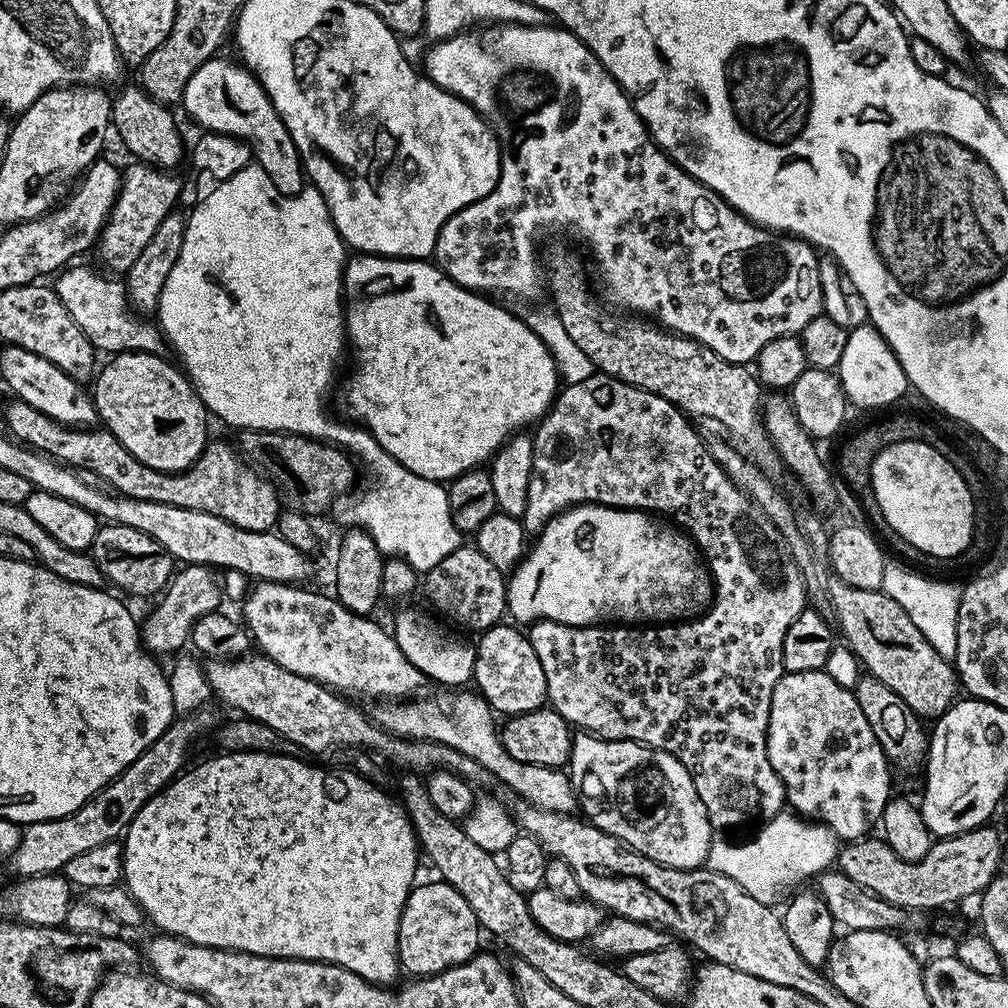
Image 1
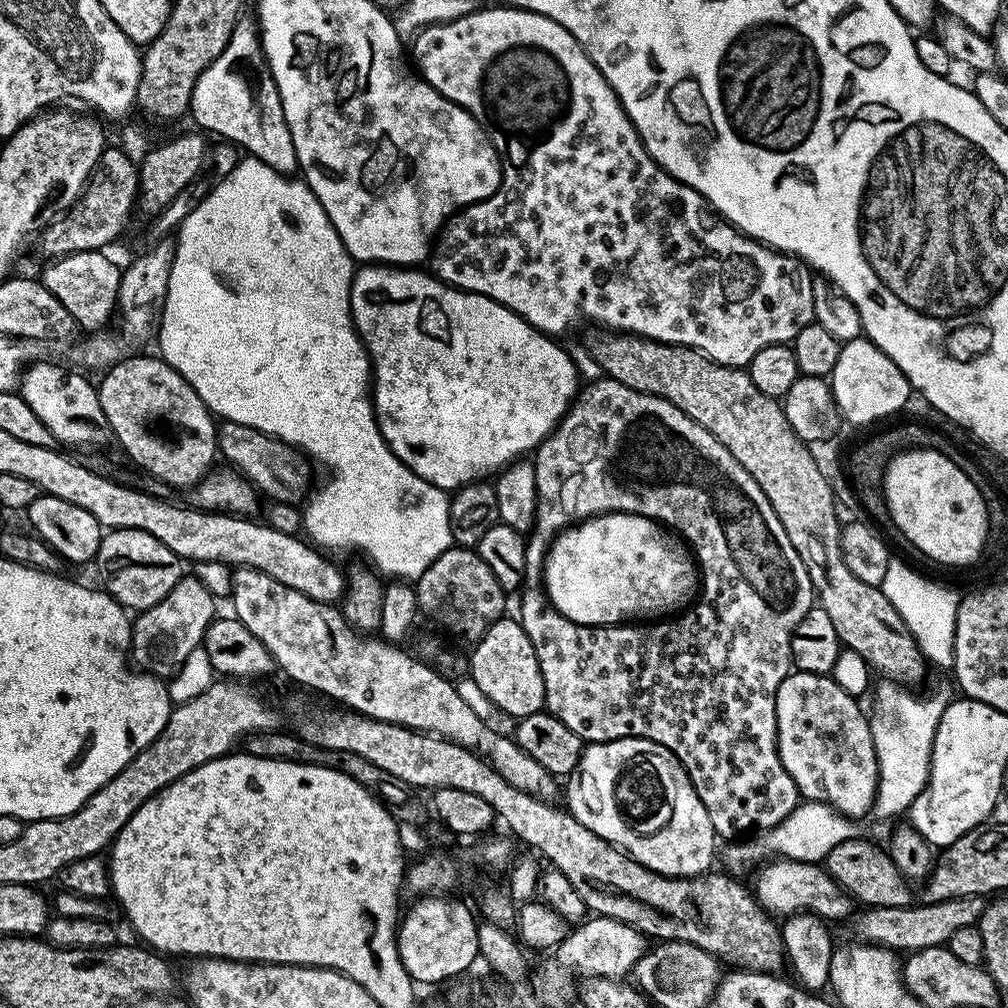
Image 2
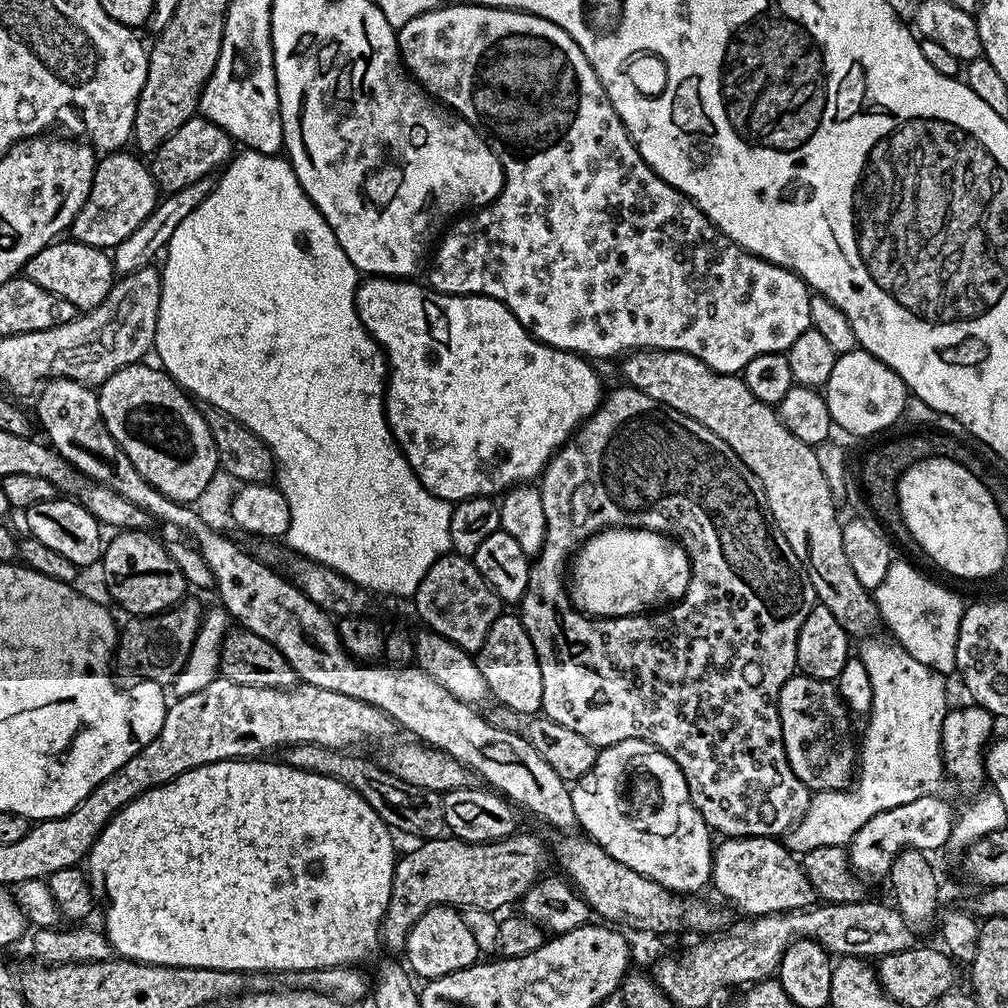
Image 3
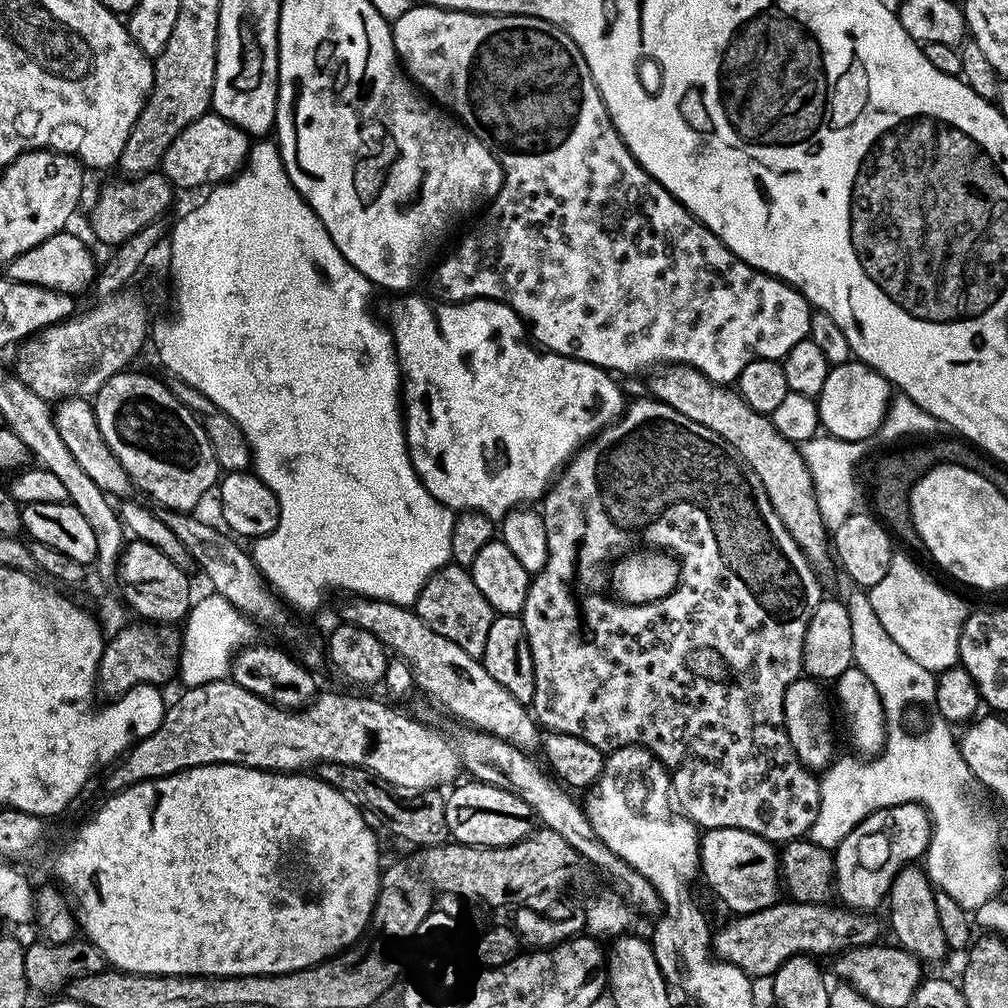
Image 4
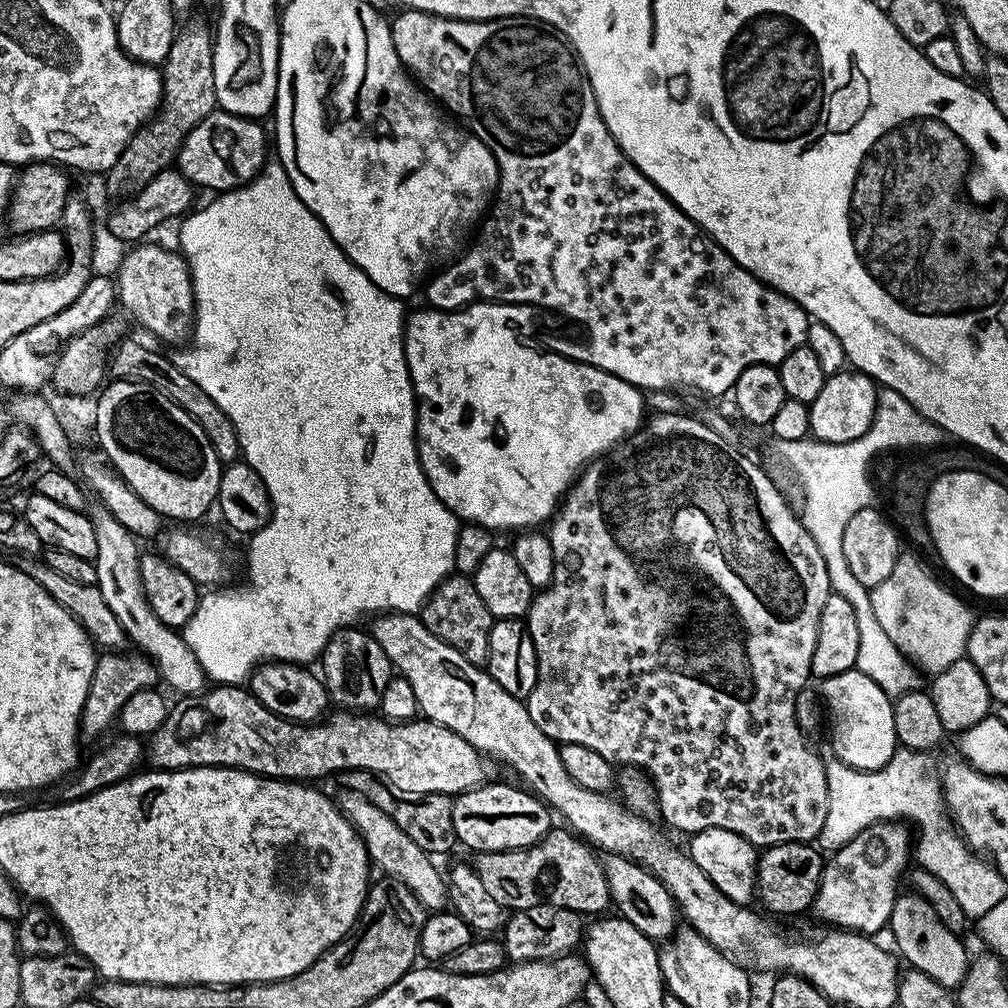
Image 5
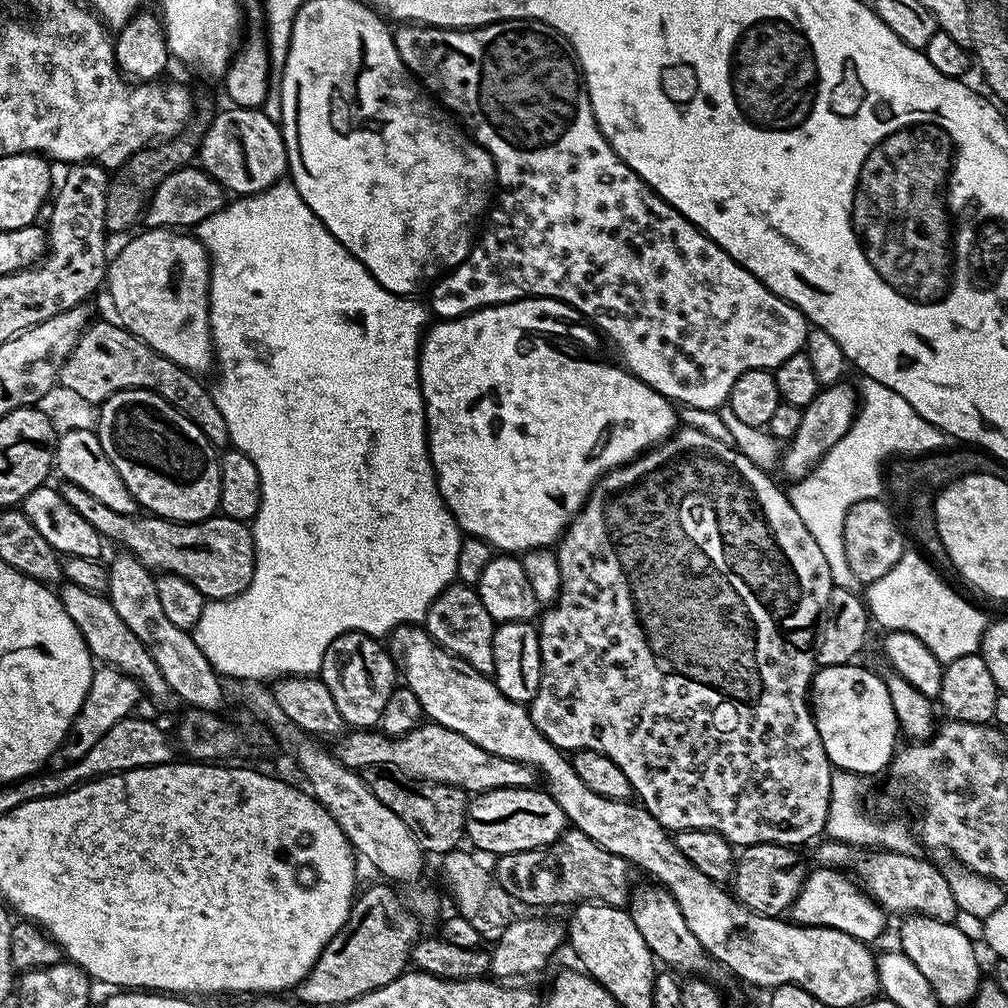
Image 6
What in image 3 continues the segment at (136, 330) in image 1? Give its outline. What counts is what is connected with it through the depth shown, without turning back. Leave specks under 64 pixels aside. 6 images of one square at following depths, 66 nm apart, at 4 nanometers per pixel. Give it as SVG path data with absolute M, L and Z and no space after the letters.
M71 238L57 239L38 250L38 254L26 262L23 275L30 282L42 286L42 290L70 302L80 312L98 307L114 283L111 255L103 248L86 246Z

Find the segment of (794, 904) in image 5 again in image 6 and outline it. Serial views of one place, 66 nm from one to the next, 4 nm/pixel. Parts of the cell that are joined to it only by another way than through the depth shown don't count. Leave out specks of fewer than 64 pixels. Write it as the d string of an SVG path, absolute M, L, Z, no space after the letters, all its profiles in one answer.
M750 844L734 864L734 896L751 912L783 917L796 903L810 871L795 847L787 844Z

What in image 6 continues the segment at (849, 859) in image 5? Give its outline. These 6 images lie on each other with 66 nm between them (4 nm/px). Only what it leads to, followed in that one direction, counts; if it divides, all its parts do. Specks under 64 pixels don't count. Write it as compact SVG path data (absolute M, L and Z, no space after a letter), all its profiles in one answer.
M813 867L796 903L790 909L790 916L795 923L806 924L809 928L833 928L850 934L865 942L873 942L884 932L886 913L863 887L847 871L839 868Z

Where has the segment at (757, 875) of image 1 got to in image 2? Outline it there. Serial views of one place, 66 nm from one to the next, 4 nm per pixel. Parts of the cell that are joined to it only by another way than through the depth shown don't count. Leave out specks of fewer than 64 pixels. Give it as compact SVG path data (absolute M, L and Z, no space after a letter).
M813 800L801 802L797 804L796 809L788 815L785 820L778 822L778 826L767 829L757 840L752 840L749 844L736 844L740 842L732 842L728 849L723 849L722 860L729 864L732 868L740 868L743 864L752 864L755 860L763 861L765 858L783 858L786 860L801 860L807 864L827 861L830 850L834 850L834 846L838 846L842 842L853 839L852 832L853 821L849 817L840 815L835 808L831 808L829 804L819 804Z

